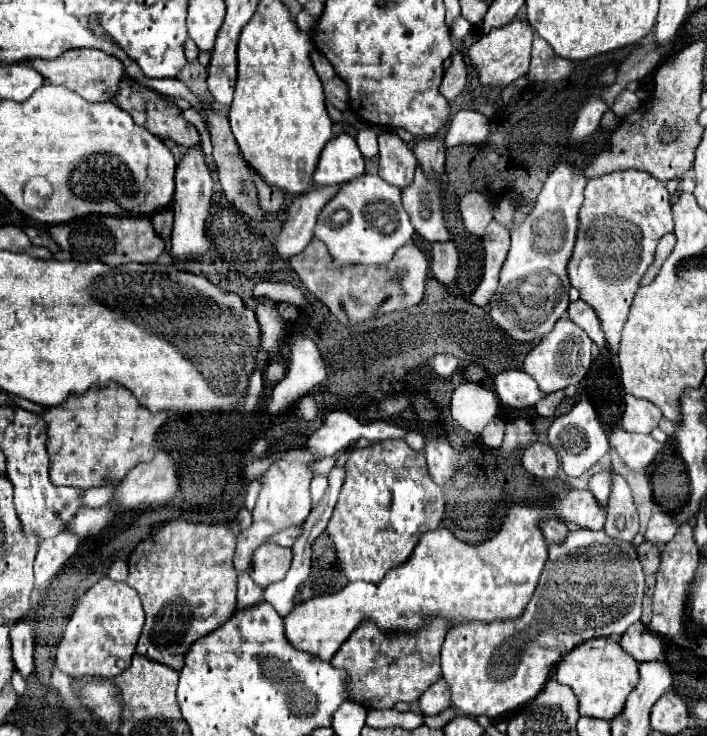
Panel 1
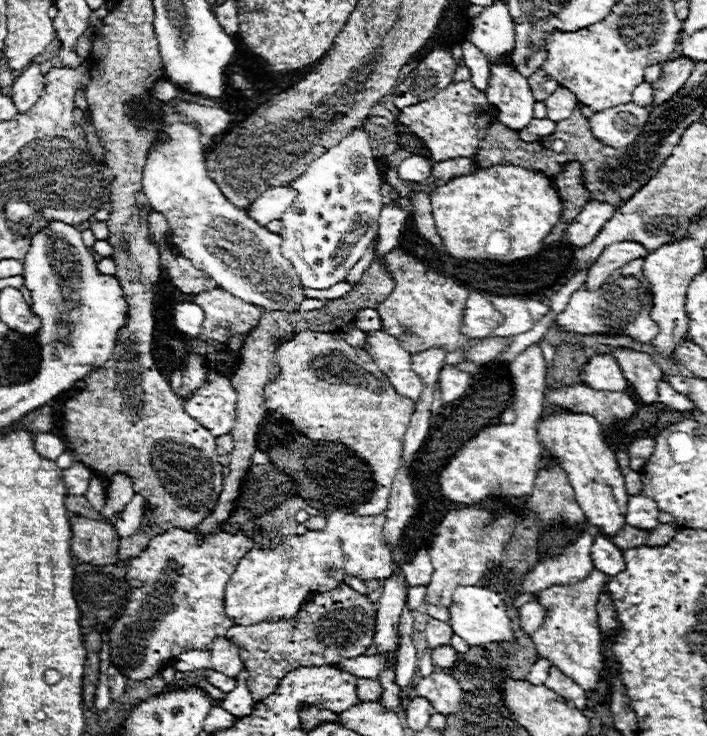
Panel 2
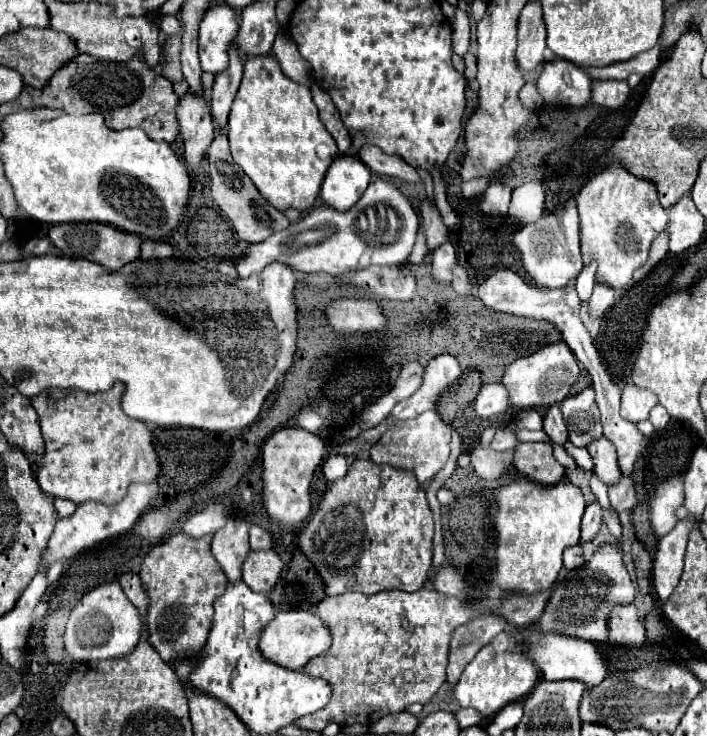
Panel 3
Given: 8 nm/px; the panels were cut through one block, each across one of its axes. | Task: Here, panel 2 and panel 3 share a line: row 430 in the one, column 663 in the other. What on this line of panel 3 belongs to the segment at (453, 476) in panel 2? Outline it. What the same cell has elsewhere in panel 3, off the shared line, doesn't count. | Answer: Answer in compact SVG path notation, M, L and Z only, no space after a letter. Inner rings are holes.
M672 476L662 480L656 486L656 492L650 502L650 526L656 536L666 536L678 522L676 510L684 506L684 488L682 476Z

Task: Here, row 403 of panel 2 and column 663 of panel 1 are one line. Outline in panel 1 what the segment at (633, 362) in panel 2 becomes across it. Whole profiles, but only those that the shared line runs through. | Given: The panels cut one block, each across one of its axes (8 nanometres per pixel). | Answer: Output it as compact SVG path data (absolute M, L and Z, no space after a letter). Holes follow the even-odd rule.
M634 624L624 632L624 636L620 638L620 646L630 656L634 656L636 662L660 660L666 654L666 644L662 642L662 638L646 628L640 630L640 624Z

